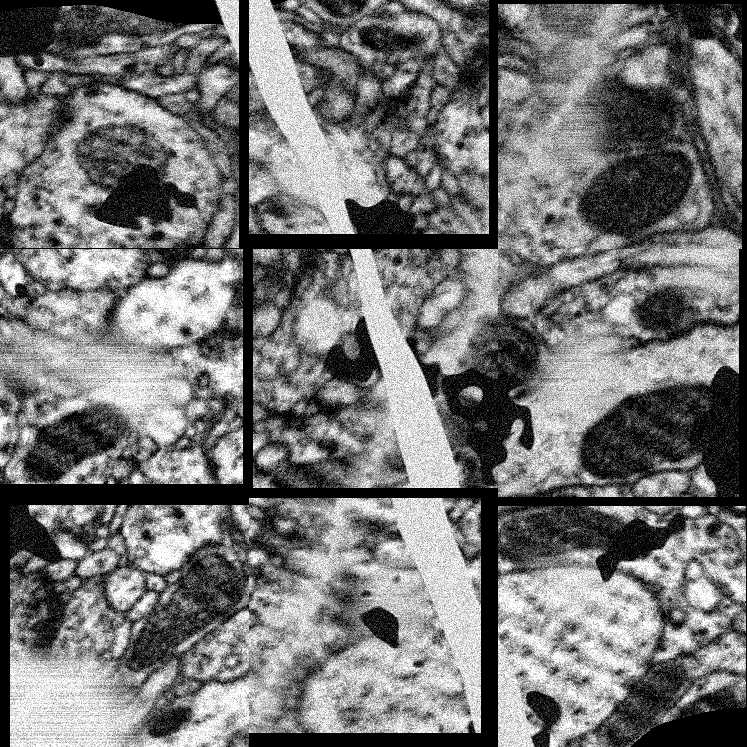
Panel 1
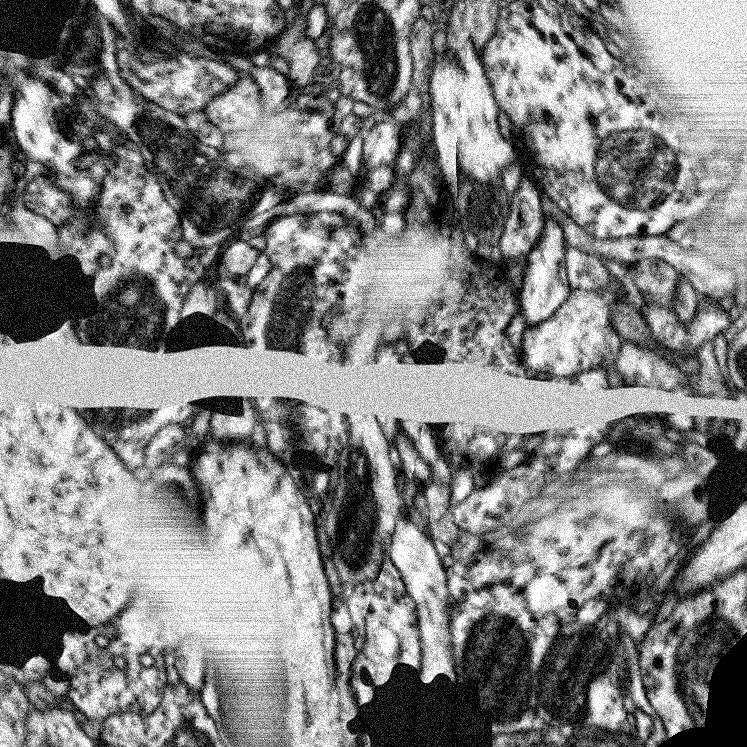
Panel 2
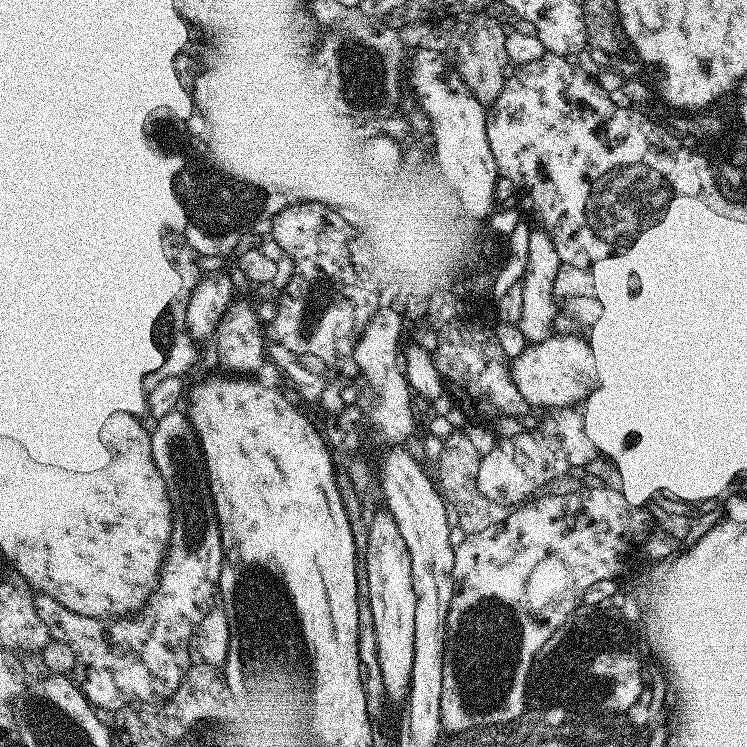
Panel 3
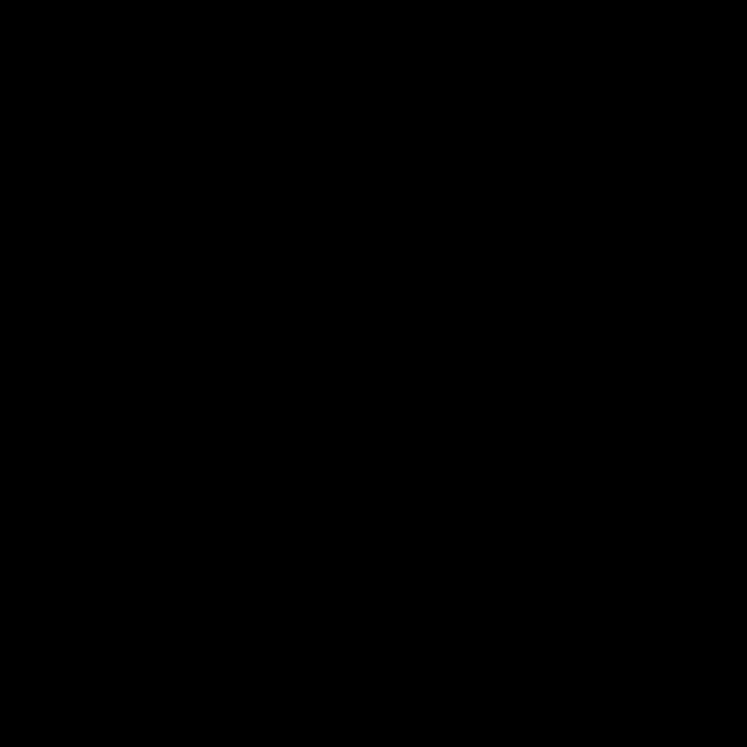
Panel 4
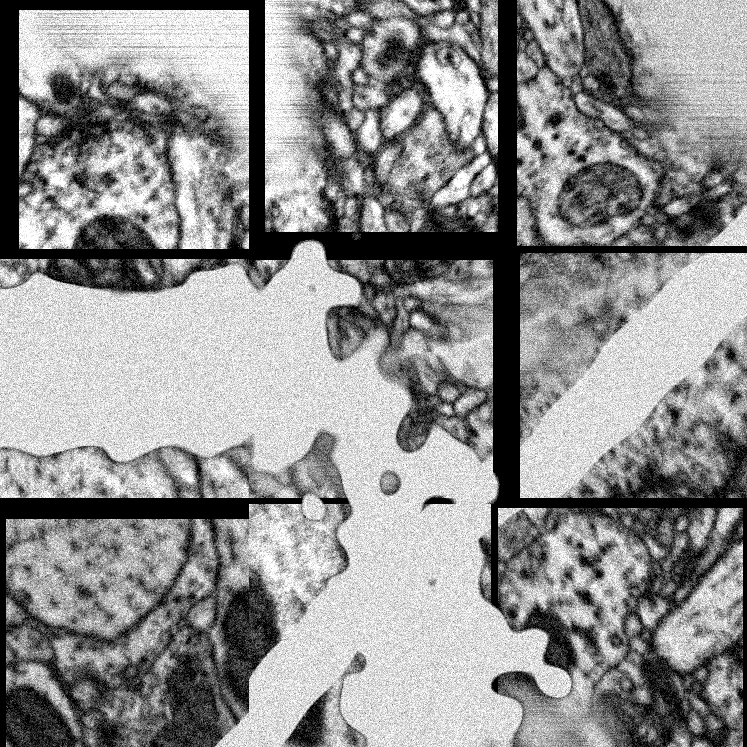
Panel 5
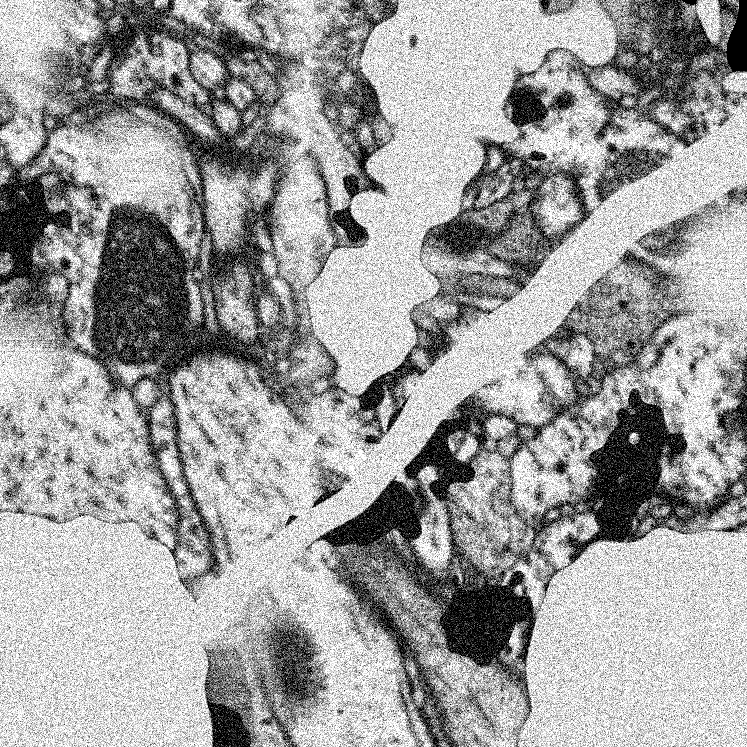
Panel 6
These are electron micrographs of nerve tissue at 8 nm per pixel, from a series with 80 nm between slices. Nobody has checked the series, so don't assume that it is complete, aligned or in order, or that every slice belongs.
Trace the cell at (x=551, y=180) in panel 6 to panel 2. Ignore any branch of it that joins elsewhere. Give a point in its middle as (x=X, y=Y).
(x=545, y=286)

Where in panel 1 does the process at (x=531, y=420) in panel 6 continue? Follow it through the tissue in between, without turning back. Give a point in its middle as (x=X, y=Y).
(x=346, y=163)

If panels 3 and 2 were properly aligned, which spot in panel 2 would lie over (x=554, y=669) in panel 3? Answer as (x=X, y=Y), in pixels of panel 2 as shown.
(x=562, y=686)

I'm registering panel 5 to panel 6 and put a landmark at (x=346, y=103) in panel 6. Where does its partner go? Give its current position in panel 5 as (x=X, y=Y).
(x=363, y=88)

